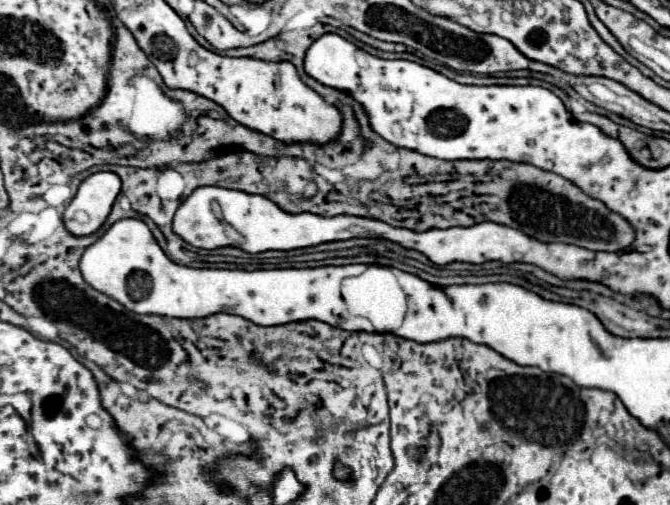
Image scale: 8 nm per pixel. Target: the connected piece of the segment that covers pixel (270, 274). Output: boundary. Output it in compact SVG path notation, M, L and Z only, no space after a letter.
M140 219L116 221L96 243L92 243L84 251L80 259L80 271L88 285L116 299L128 311L134 311L140 315L162 315L162 317L188 319L188 317L210 317L216 313L230 313L230 315L244 317L256 325L282 325L282 323L292 323L292 321L316 319L332 327L340 325L340 329L348 329L348 331L364 331L364 319L354 319L346 311L346 303L340 297L340 283L344 277L360 275L364 269L366 265L322 266L316 269L256 269L254 271L194 269L194 267L186 267L186 265L178 265L170 261L160 249L160 245L156 243L148 225Z

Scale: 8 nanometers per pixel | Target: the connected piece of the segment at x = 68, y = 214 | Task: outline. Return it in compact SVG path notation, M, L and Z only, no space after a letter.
M100 171L86 177L78 187L76 197L62 215L68 233L82 237L98 231L106 221L118 193L120 179L114 173Z

